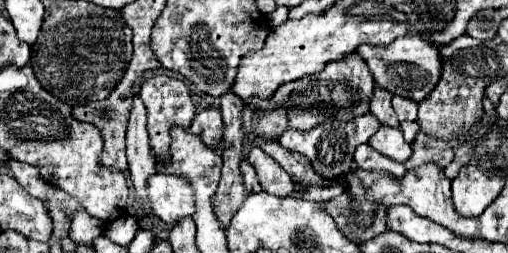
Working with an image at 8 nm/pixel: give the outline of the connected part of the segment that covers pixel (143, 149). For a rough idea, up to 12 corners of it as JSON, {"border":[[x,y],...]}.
{"border":[[133,95],[127,125],[127,161],[135,193],[155,173],[147,109]]}

